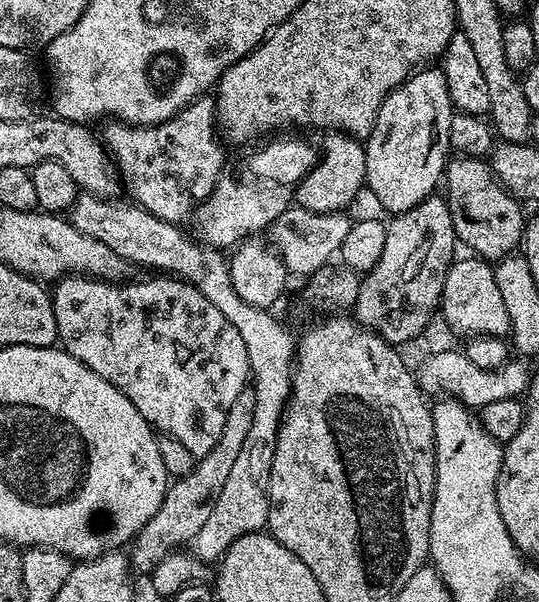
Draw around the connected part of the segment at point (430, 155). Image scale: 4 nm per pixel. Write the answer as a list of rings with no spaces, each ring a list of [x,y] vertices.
[[[419,69],[410,75],[395,91],[392,91],[389,97],[384,101],[384,105],[380,105],[380,113],[376,117],[376,125],[372,129],[370,136],[364,140],[364,146],[366,149],[366,187],[368,191],[378,198],[378,203],[384,210],[390,211],[391,216],[404,213],[408,209],[412,209],[416,205],[420,205],[420,201],[431,198],[435,194],[434,186],[441,184],[444,179],[444,172],[446,170],[446,164],[448,162],[448,156],[451,154],[450,142],[448,141],[448,125],[452,125],[452,117],[456,114],[456,108],[450,94],[448,93],[448,85],[446,79],[442,75],[441,70],[434,69],[434,71],[426,71],[430,69]]]

